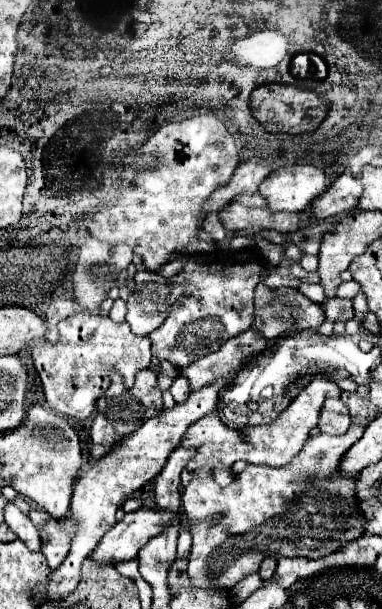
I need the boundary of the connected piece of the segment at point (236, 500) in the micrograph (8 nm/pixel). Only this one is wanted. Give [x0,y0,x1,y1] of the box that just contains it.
[183,424,365,590]

